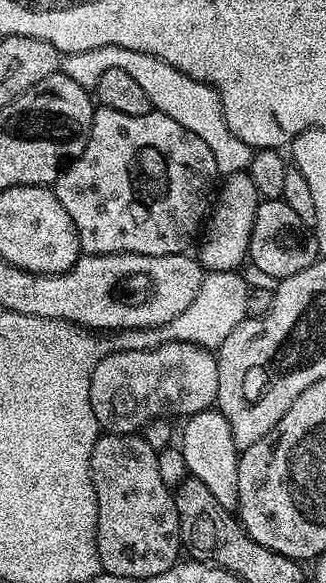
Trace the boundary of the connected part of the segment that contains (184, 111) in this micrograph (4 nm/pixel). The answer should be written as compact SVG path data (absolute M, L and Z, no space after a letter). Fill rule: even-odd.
M115 45L92 47L92 51L67 53L60 61L61 72L66 73L68 79L80 83L80 87L91 91L96 87L96 83L100 83L100 75L104 75L104 71L112 67L120 67L120 71L132 75L132 79L140 83L140 88L148 94L151 110L176 119L180 127L198 136L206 144L208 151L212 151L212 159L216 159L219 174L229 175L249 170L252 150L240 139L236 139L232 131L228 131L220 95L212 86L184 75L184 71L176 71L172 63L164 63L164 59L156 55L128 51L128 47L116 47Z

